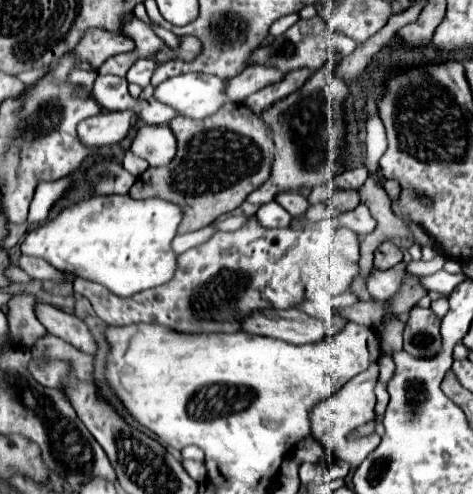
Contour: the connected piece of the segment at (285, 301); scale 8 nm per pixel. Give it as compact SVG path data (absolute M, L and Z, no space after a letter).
M248 216L246 224L238 230L232 230L232 232L216 232L212 238L208 238L206 242L202 242L200 246L194 246L190 248L188 252L180 254L178 256L178 268L176 268L176 274L170 282L154 288L154 290L142 290L134 296L128 296L128 298L120 298L116 294L112 294L110 290L106 290L102 284L96 284L96 282L90 282L90 280L82 280L82 278L76 278L74 280L74 292L78 292L80 296L86 296L94 308L94 312L110 326L124 326L124 324L138 324L138 322L148 322L148 324L164 324L168 328L174 328L174 330L182 330L182 332L238 332L240 330L240 320L250 314L252 310L256 308L290 308L290 306L296 306L304 300L304 288L302 288L302 282L300 282L300 262L304 260L306 256L306 244L310 244L310 236L308 236L308 242L306 240L306 234L310 234L310 230L294 230L294 228L284 228L284 230L270 230L270 228L264 228L256 216Z

